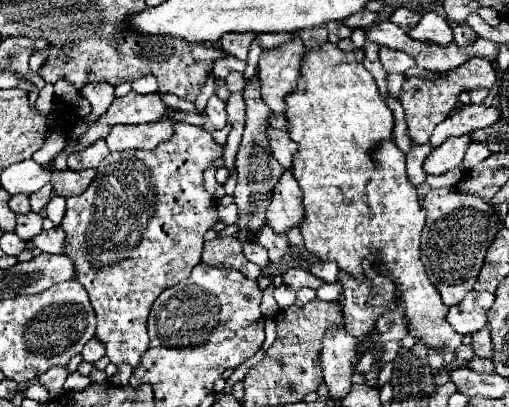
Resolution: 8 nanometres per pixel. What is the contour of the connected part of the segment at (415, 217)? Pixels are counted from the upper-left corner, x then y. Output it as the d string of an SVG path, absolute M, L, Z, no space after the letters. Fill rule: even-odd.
M328 40L320 48L304 50L298 86L286 96L286 130L290 140L298 142L292 170L304 192L304 220L300 224L304 246L318 260L334 260L340 270L346 270L358 280L362 280L360 262L364 258L370 262L380 258L390 270L390 276L396 278L398 298L406 306L406 316L410 320L410 334L422 334L418 342L426 344L426 348L440 348L446 344L456 350L462 344L462 334L454 332L446 322L448 306L444 306L442 298L438 298L438 290L428 280L420 262L420 232L424 228L424 212L418 202L416 186L406 176L406 154L390 140L394 116L380 98L378 86L372 74L364 68L362 58L362 50L342 52Z

